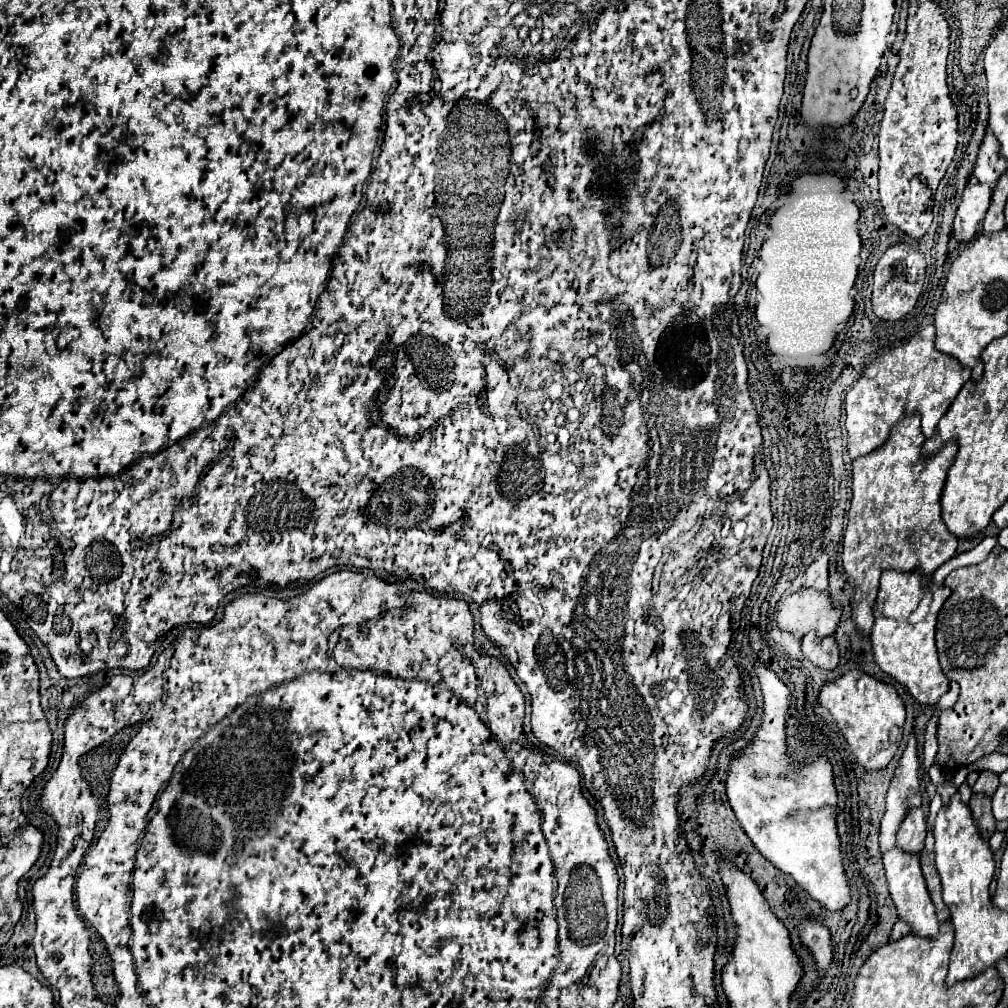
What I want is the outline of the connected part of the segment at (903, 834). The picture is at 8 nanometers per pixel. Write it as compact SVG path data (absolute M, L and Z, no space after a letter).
M912 808L904 816L904 822L900 824L896 832L896 846L908 850L908 852L918 852L924 848L924 838L926 838L926 816L922 808Z

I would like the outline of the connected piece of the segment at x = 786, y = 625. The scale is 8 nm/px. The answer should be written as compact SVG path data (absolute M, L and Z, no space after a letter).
M800 588L786 600L786 604L782 604L778 612L778 626L798 638L810 630L818 632L820 638L826 638L828 634L834 634L840 616L842 608L830 600L828 590L820 592Z

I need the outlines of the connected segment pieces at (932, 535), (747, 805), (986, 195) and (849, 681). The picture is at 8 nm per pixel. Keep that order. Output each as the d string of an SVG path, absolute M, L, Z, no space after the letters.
M912 414L892 426L892 434L884 446L864 458L852 460L854 496L842 542L842 566L854 588L852 620L866 636L874 624L874 604L884 570L920 570L930 576L950 560L958 548L958 538L948 532L940 518L940 494L948 466L952 466L952 458L956 458L956 442L946 442L936 454L924 456L924 440L920 414Z
M762 664L756 666L756 674L760 678L764 694L764 722L754 742L738 756L738 760L732 760L732 768L726 778L730 806L736 812L736 818L742 824L746 836L752 840L752 844L760 850L760 854L766 860L770 860L780 872L792 876L792 880L798 882L798 886L806 890L812 896L812 900L820 902L826 910L840 912L850 904L852 896L842 866L840 836L836 830L838 804L832 766L826 756L818 756L806 762L794 762L786 756L786 714L790 708L790 690L772 670L764 668Z
M968 184L962 192L962 200L954 218L954 238L968 242L978 234L984 214L990 206L992 188L988 184Z
M852 670L832 682L826 682L818 700L834 716L838 728L854 750L858 764L862 764L866 770L880 770L888 766L901 740L902 724L906 716L904 704L894 686L880 682L870 674L858 674Z

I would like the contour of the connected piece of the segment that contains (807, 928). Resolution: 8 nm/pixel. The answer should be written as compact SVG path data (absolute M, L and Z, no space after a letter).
M804 920L800 924L800 938L804 946L816 958L816 968L824 976L832 962L832 946L830 946L830 932L818 920Z

